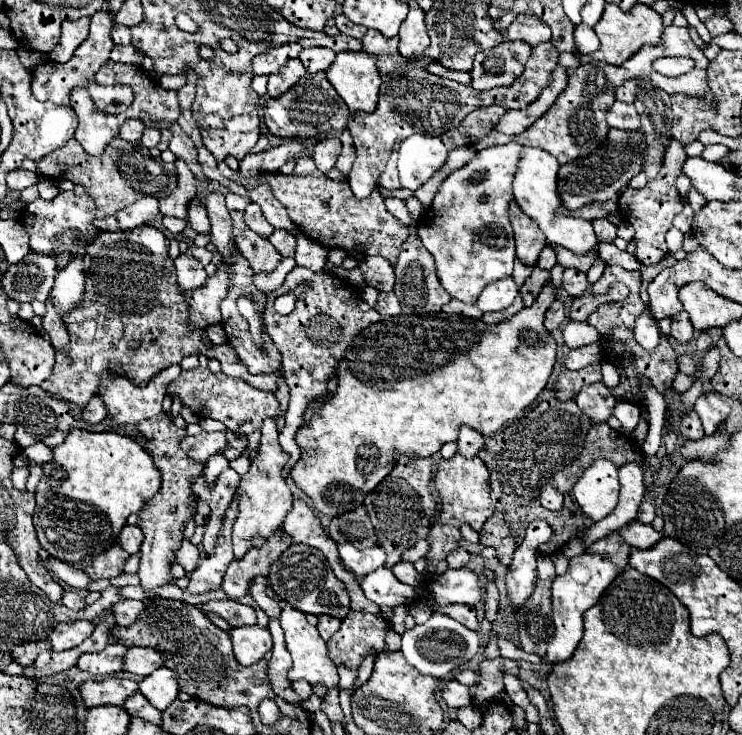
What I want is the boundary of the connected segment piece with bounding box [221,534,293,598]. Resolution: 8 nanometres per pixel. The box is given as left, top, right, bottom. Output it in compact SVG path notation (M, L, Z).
M289 534L269 538L261 548L251 548L243 560L233 560L223 578L223 590L231 598L241 598L247 594L253 578L259 574L267 576L269 566L293 544Z

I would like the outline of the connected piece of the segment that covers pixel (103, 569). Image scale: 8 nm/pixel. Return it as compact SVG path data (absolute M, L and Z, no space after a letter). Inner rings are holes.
M119 544L111 546L107 552L99 554L89 566L83 568L83 572L91 578L91 580L99 580L99 578L115 578L123 572L123 564L129 558L129 554L125 550L121 550Z

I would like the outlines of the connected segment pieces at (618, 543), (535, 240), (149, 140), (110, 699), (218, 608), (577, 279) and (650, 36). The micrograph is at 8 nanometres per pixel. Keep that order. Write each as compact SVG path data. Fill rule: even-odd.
M615 530L615 532L609 532L605 538L597 540L589 552L599 552L599 554L605 554L609 556L619 568L627 568L627 560L629 560L629 552L631 552L631 546L627 542L623 542L621 538L621 530Z
M511 200L511 204L509 204L509 220L511 220L511 226L513 226L515 244L517 244L517 258L523 264L535 266L541 250L547 246L545 234L541 234L535 220L527 218L521 212L521 208L517 206L515 200Z
M145 128L143 134L141 134L141 144L147 146L147 148L153 148L159 144L159 138L161 138L161 132L159 130L149 130Z
M117 678L87 680L87 682L79 684L79 692L81 692L85 708L121 706L121 702L125 702L125 698L129 698L129 694L137 692L137 682L117 680Z
M219 600L219 602L207 602L199 606L203 612L217 612L223 616L231 628L237 626L247 626L247 624L257 624L255 610L251 606L243 606L233 600Z
M567 268L563 274L563 288L569 296L581 296L589 290L589 282L587 282L587 274L579 272L575 268Z
M607 4L605 12L601 16L601 20L593 26L595 34L599 36L599 50L595 54L583 54L579 60L581 64L587 64L591 60L603 60L607 64L623 64L627 58L631 58L641 46L645 44L657 44L661 40L661 32L663 32L663 24L661 24L661 16L645 4L635 4L631 10L621 12L617 4Z

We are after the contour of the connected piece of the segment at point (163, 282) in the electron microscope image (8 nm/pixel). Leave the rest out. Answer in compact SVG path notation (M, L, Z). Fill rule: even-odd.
M153 226L99 234L85 256L85 302L63 320L69 332L71 352L57 354L51 378L40 385L45 392L85 408L89 398L97 394L97 382L101 382L101 374L105 374L109 366L125 366L129 376L137 380L139 386L145 386L145 382L163 368L179 364L181 358L197 352L217 358L225 374L237 376L253 388L265 392L277 390L277 372L253 376L229 344L205 346L201 342L203 330L187 330L187 306L175 284L175 266L167 256L167 248L169 240ZM131 340L141 340L139 348L131 350Z

